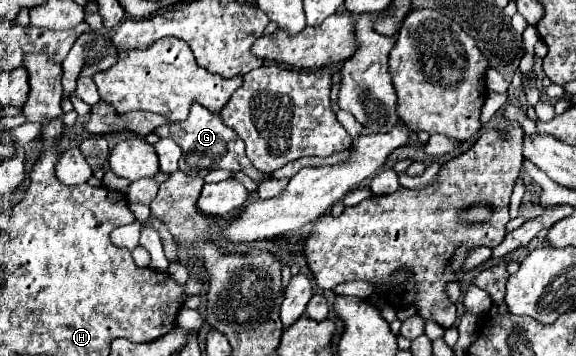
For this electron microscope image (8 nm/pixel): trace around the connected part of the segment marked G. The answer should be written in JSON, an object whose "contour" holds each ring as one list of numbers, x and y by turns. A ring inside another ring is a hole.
{"contour":[[194,103,194,107,190,107,186,121,160,125,160,129,156,129,154,133,158,137,170,137,180,145,180,149,182,149,180,171,184,171,186,175,204,177,210,169,228,169,228,171,242,171,244,175,248,175,252,181,258,181,258,183,264,183,270,179,270,175,260,173,258,169,254,169,250,165,248,157,244,155,244,145,238,143,240,137,230,127,226,127,216,113,206,111,198,103]]}

